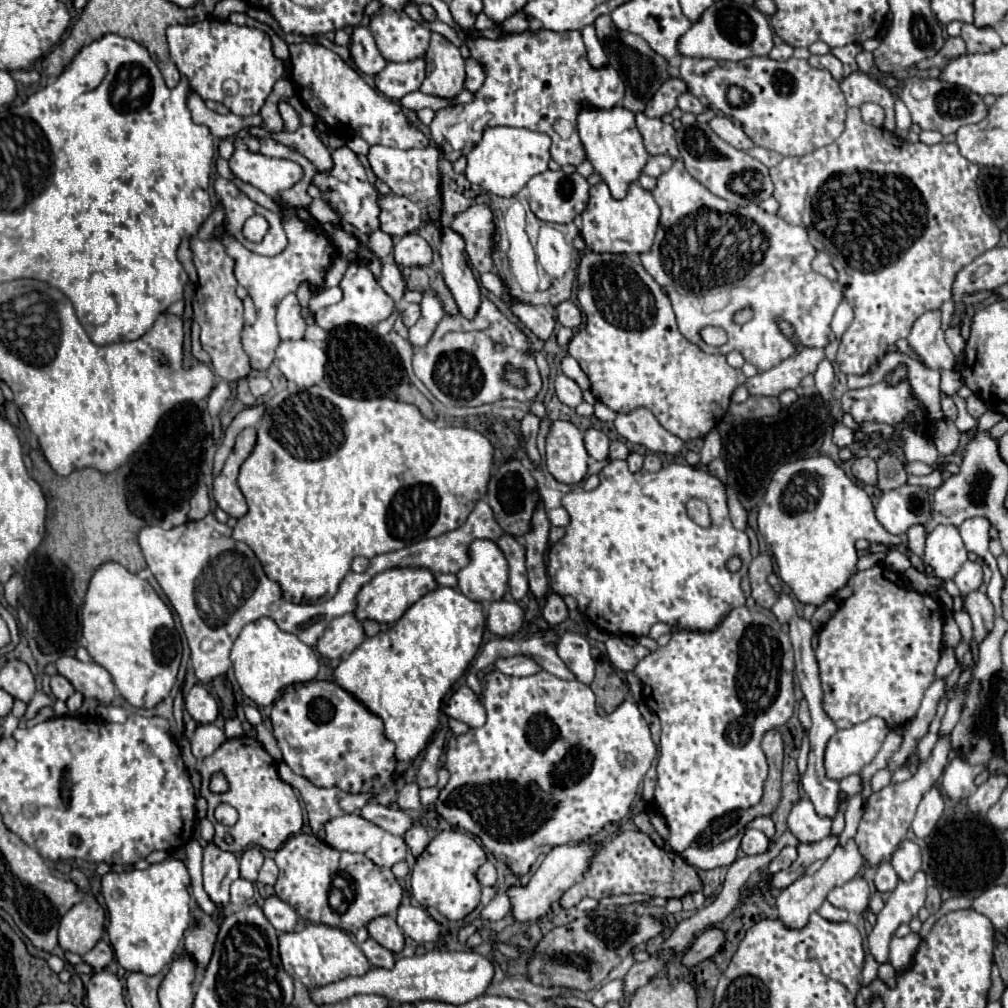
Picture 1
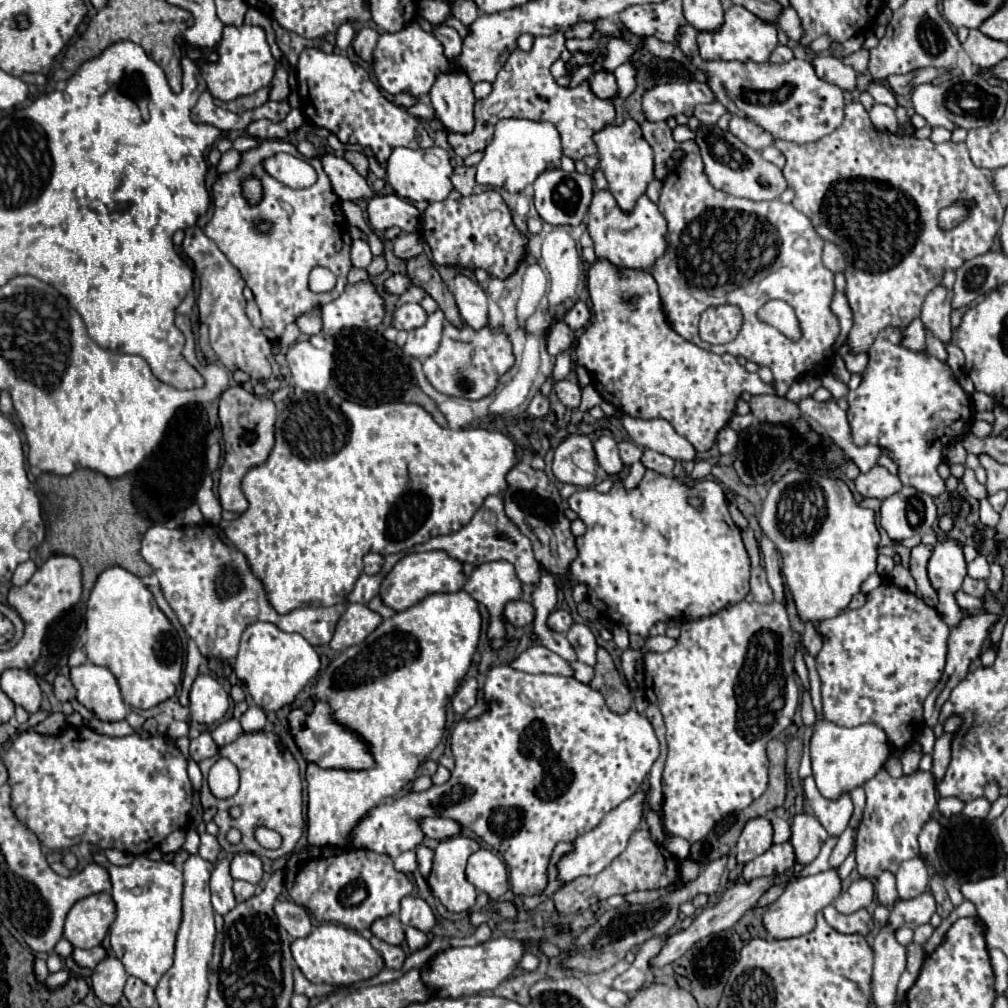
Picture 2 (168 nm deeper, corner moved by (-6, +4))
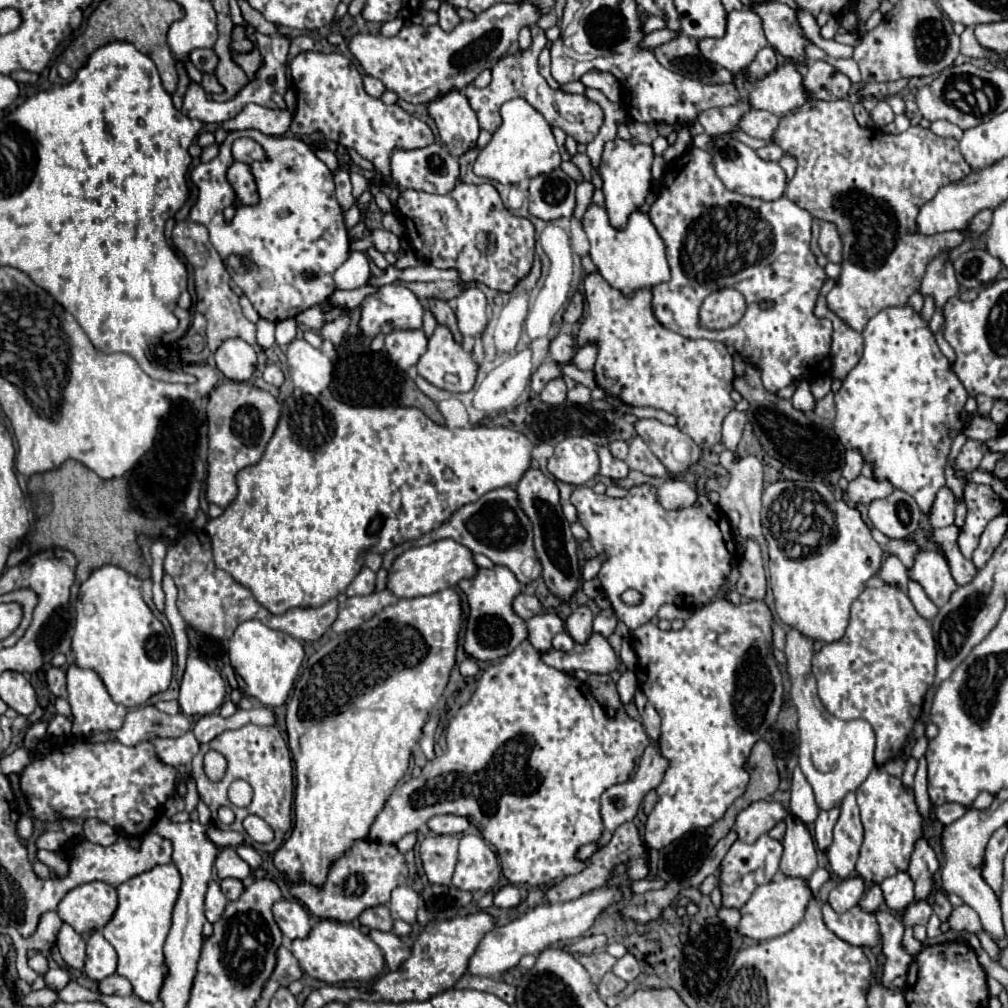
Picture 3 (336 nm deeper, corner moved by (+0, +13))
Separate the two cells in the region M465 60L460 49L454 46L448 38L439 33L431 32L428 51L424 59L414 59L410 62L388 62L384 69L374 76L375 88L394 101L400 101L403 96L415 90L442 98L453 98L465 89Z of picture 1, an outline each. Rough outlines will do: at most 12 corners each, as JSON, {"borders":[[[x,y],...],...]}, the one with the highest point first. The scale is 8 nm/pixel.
{"borders":[[[431,32],[420,91],[453,98],[465,89],[465,60]],[[425,60],[388,62],[375,88],[394,101],[420,89]]]}

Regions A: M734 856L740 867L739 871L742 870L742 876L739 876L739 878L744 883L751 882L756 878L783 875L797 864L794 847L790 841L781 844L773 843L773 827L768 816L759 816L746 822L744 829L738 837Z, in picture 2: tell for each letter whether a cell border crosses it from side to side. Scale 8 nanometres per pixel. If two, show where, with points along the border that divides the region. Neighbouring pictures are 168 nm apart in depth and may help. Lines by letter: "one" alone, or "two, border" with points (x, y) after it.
A: two, border (772, 842), (761, 854), (739, 866)

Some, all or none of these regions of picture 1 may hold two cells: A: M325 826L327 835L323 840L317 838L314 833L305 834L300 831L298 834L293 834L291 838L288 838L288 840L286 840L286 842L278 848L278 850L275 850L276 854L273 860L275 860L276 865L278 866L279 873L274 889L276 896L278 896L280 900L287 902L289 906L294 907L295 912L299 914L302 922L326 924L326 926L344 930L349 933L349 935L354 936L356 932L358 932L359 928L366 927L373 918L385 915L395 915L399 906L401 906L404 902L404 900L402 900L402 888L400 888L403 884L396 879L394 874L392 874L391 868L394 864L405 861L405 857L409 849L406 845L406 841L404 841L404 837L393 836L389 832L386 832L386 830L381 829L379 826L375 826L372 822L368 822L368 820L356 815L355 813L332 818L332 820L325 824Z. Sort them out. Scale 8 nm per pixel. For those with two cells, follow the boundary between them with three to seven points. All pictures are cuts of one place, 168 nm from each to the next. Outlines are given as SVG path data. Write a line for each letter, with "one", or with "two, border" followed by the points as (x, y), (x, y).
A: two, border (322, 841), (336, 849), (363, 853), (376, 865), (390, 869)

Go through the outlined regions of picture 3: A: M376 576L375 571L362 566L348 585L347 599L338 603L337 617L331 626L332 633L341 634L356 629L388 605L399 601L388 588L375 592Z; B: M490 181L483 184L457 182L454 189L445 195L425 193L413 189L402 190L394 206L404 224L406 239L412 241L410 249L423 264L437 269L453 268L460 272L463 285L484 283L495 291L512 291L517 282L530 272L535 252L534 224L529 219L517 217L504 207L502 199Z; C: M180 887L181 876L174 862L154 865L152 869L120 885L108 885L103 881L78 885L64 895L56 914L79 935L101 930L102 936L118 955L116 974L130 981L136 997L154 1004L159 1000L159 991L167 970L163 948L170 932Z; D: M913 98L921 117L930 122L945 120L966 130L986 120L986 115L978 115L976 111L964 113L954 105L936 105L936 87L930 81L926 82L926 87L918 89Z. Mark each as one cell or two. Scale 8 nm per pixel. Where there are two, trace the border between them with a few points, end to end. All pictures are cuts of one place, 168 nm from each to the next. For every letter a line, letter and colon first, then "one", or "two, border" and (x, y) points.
A: two, border (374, 592), (360, 595), (347, 596)
B: one
C: two, border (115, 886), (117, 904), (111, 917), (100, 929)
D: one

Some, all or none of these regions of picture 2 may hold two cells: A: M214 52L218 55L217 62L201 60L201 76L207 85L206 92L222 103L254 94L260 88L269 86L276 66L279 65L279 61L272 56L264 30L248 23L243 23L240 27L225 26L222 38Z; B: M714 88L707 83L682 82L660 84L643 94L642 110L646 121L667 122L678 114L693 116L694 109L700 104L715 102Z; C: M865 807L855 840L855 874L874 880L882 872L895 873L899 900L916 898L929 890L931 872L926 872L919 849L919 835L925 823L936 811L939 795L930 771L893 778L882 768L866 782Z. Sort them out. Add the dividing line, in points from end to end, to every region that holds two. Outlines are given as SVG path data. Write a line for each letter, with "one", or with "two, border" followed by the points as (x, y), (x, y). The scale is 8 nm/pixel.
A: one
B: one
C: two, border (920, 856), (917, 855), (906, 859), (895, 873)

